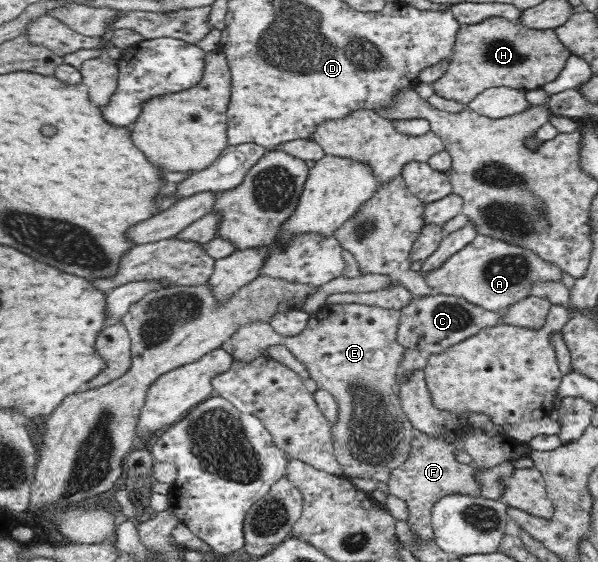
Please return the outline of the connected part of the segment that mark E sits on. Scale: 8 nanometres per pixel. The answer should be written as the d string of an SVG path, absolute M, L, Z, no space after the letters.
M326 302L324 306L316 311L308 319L306 326L295 335L286 336L280 335L280 333L274 330L274 327L268 321L262 321L262 319L254 319L249 323L243 324L236 330L236 332L227 341L232 345L233 358L240 359L242 361L251 362L253 358L260 355L266 355L266 348L268 345L282 345L285 346L306 368L309 372L309 376L313 378L317 384L318 389L327 390L334 398L337 404L337 417L336 422L331 426L331 433L334 443L335 454L337 455L338 462L342 464L343 475L350 477L362 477L367 479L374 479L375 481L386 482L389 479L389 474L394 469L397 469L403 462L406 462L409 458L409 452L411 450L411 444L415 440L412 435L411 428L413 425L410 423L410 419L407 418L406 413L402 410L401 402L396 391L396 384L398 374L400 372L400 362L404 357L405 349L397 339L398 326L400 324L401 311L394 308L382 308L380 306L372 306L368 304L360 303L344 303L334 304Z

